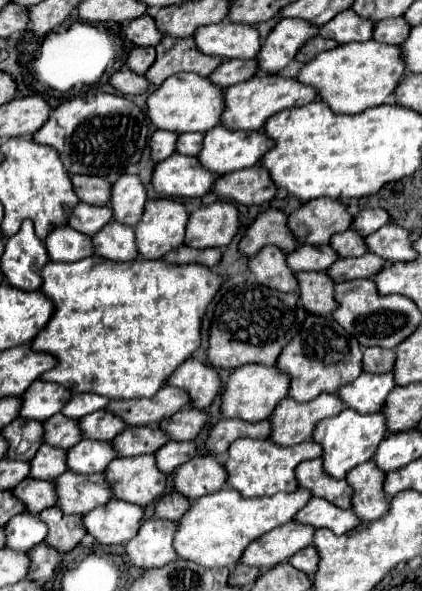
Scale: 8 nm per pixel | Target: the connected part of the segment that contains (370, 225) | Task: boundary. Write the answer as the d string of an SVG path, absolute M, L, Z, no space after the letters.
M374 208L374 210L362 210L356 218L352 228L358 230L362 236L368 236L372 232L376 232L378 228L382 228L384 224L390 222L390 214L384 208Z

